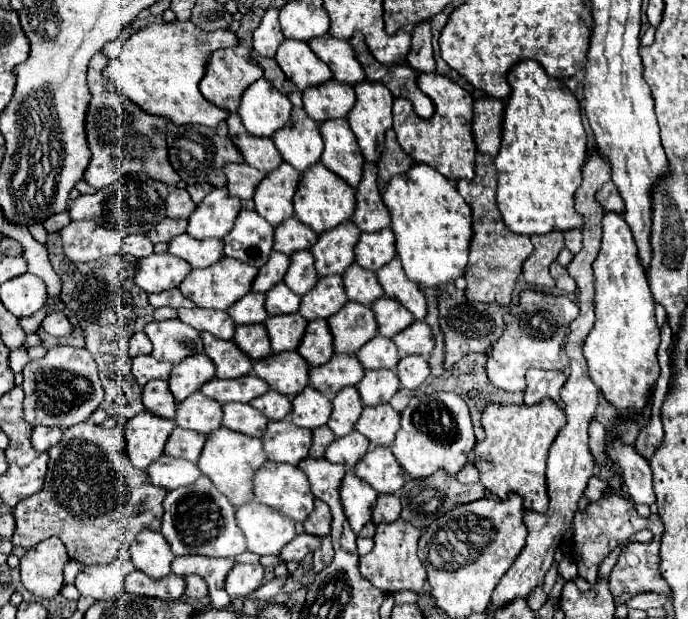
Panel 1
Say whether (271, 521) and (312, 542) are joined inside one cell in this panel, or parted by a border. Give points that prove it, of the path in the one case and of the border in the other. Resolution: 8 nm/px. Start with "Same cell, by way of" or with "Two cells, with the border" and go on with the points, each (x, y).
Two cells, with the border (279, 555), (282, 552), (282, 549), (293, 538), (295, 538), (297, 534), (302, 533), (303, 530)

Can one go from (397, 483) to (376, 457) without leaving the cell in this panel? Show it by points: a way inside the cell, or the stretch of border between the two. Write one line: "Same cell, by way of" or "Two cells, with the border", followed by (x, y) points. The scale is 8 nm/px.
Same cell, by way of (382, 485)

